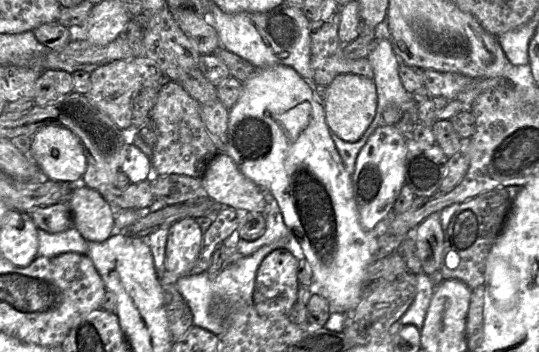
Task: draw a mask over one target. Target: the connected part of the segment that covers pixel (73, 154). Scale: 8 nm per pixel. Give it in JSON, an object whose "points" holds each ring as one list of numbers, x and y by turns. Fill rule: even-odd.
{"points":[[50,123,30,140,30,156,47,179,79,183,86,157,77,137,66,127]]}

